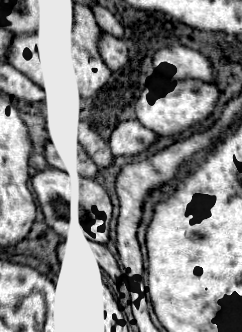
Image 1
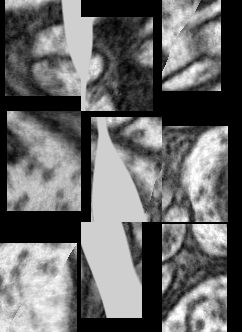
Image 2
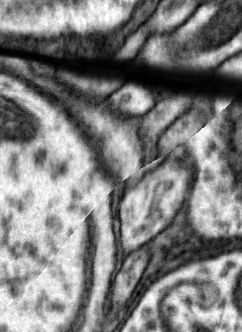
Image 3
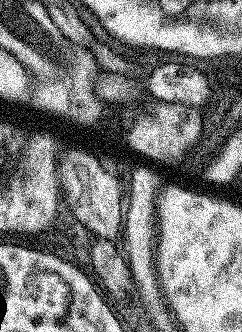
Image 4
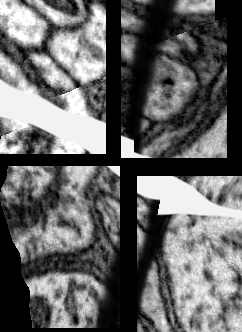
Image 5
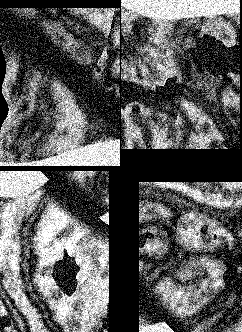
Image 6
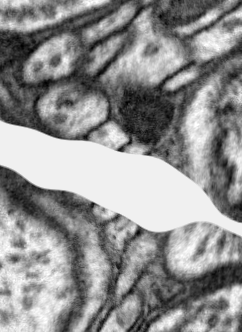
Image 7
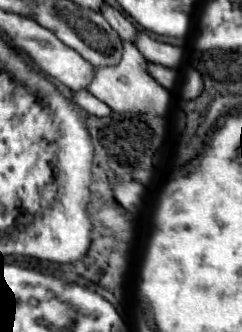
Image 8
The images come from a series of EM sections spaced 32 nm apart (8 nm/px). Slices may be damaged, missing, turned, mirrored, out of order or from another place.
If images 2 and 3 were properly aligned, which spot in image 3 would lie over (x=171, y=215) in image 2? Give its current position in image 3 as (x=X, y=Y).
(x=165, y=169)

